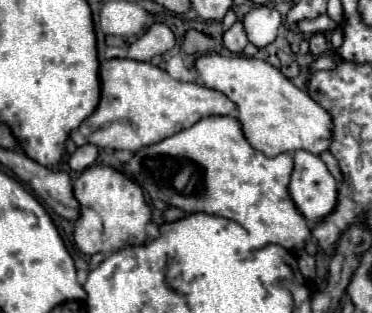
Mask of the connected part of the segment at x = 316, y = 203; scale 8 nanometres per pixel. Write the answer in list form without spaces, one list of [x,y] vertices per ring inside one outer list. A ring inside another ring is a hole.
[[[311,152],[293,154],[295,168],[291,174],[289,192],[295,200],[299,212],[311,222],[317,224],[323,216],[331,214],[337,200],[337,182],[323,164],[323,160]]]

